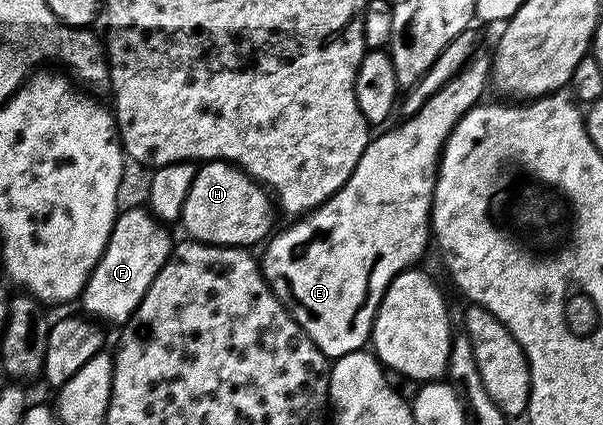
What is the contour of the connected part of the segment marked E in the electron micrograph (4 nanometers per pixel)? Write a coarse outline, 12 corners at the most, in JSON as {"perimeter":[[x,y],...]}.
{"perimeter":[[471,58],[371,137],[262,275],[327,359],[363,349],[431,245],[448,136],[488,90]]}

